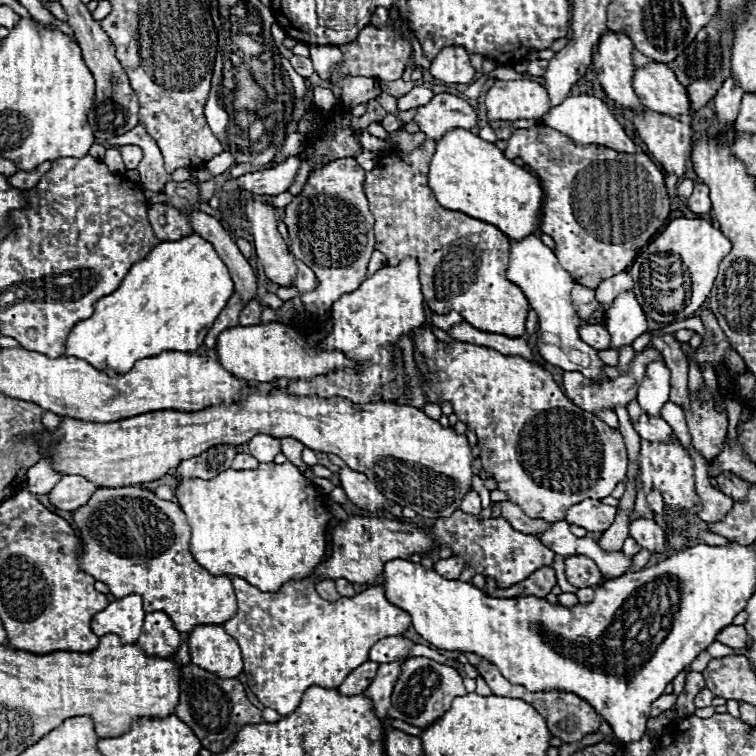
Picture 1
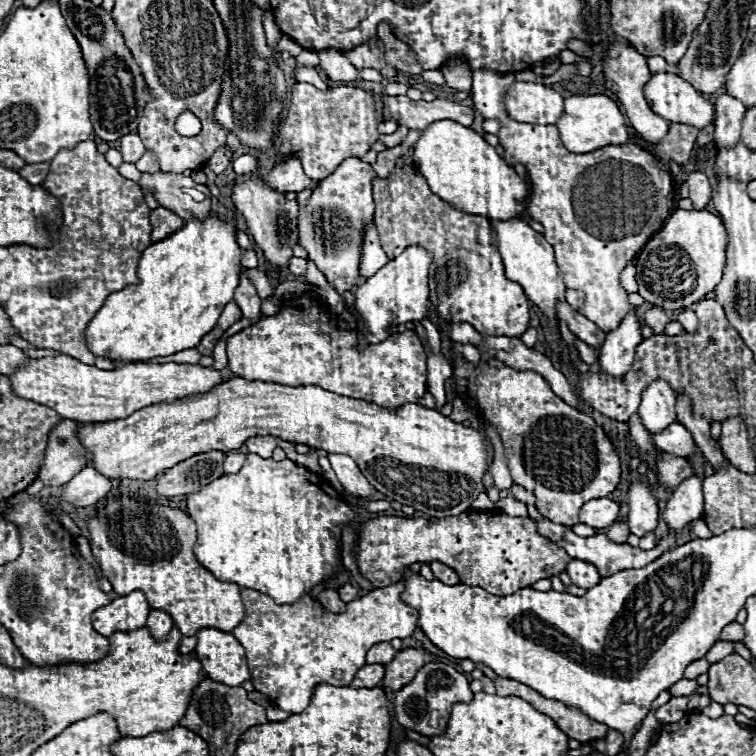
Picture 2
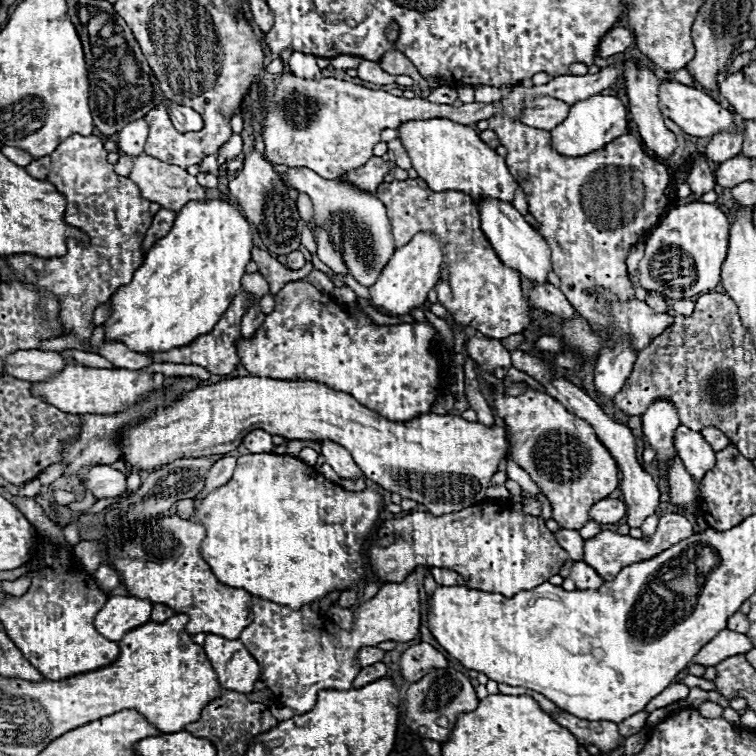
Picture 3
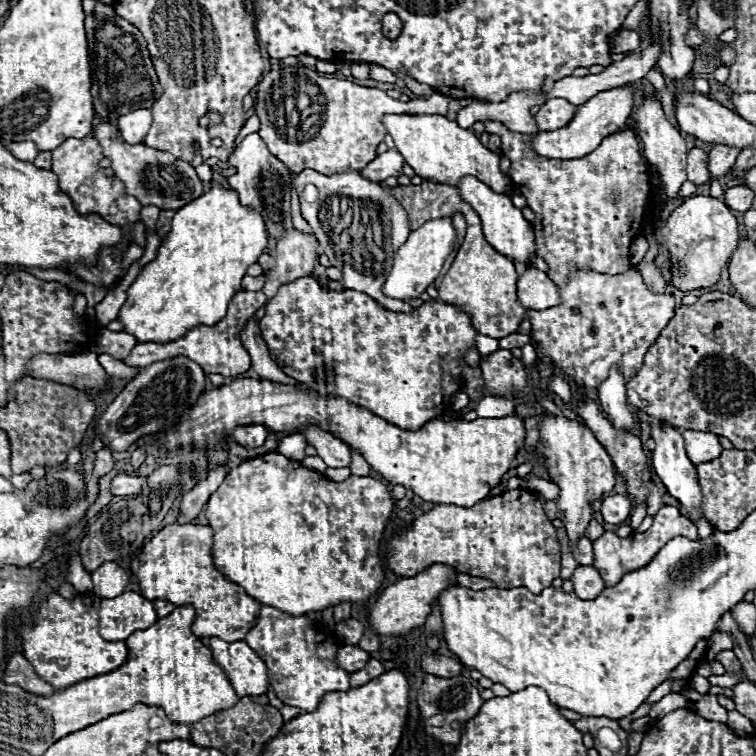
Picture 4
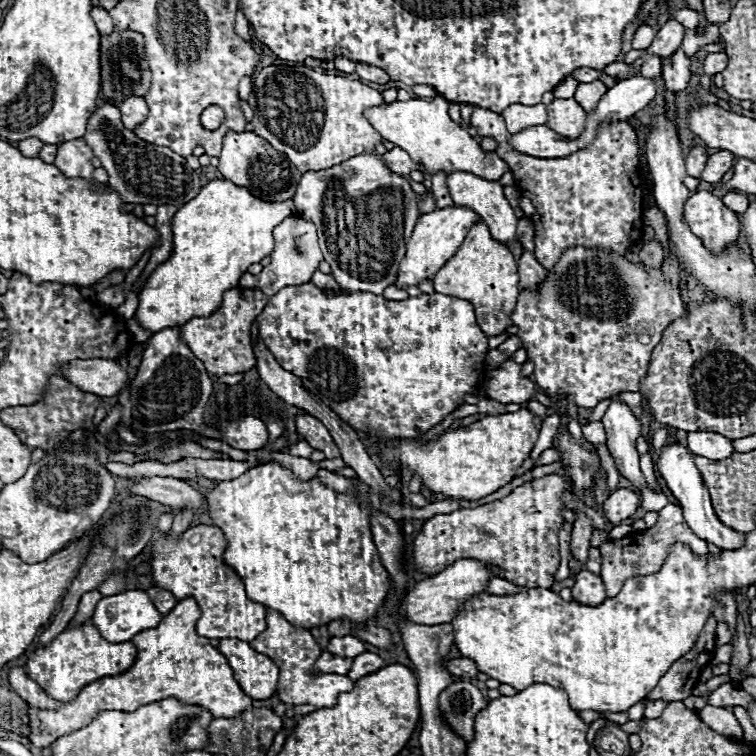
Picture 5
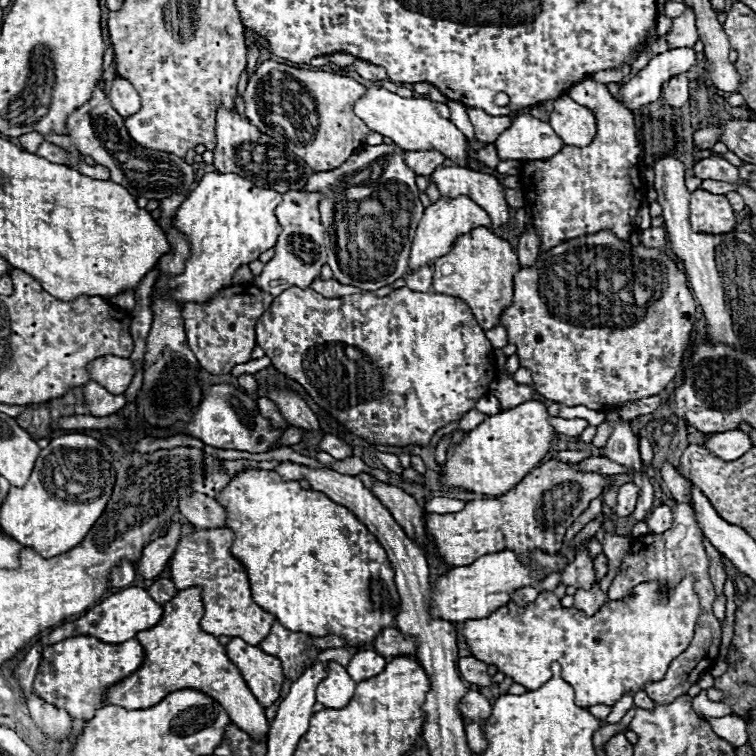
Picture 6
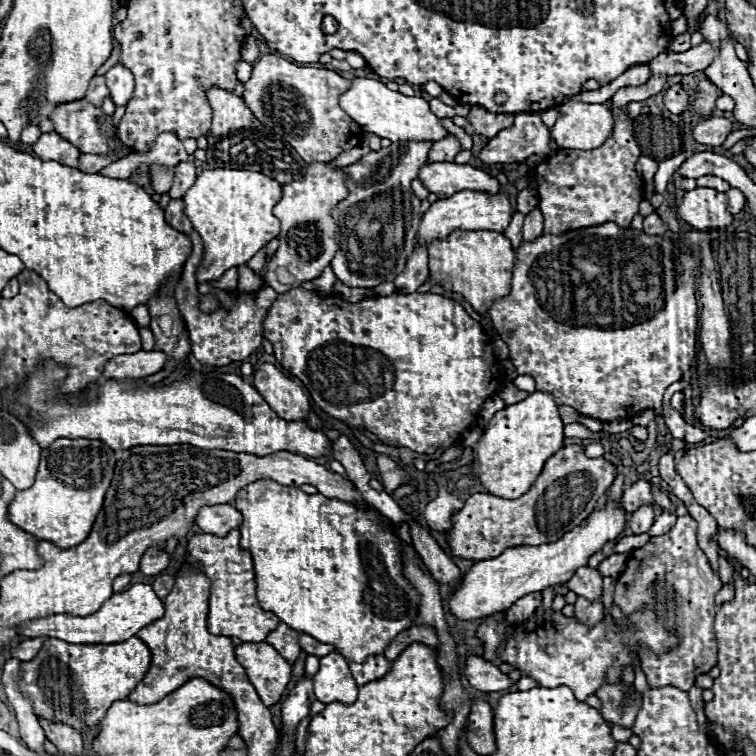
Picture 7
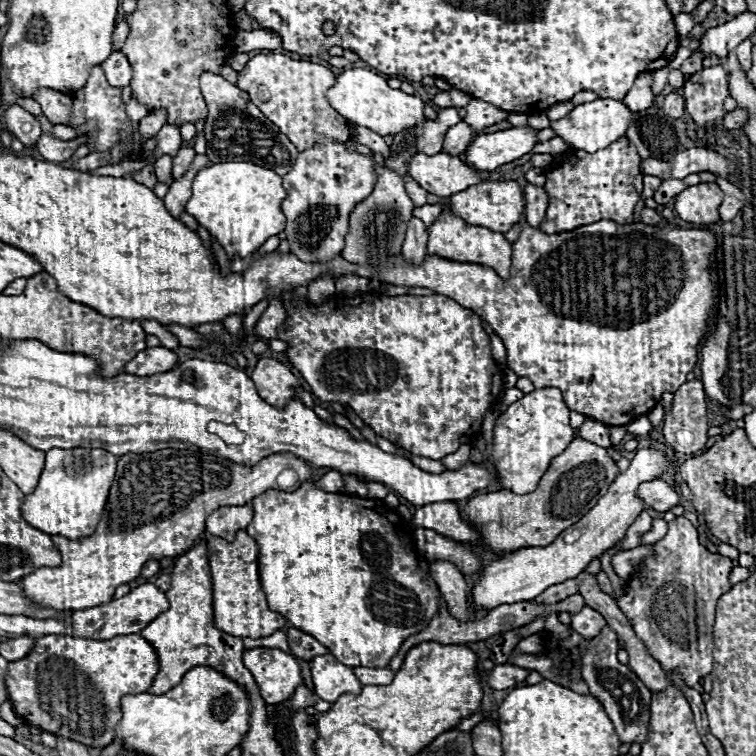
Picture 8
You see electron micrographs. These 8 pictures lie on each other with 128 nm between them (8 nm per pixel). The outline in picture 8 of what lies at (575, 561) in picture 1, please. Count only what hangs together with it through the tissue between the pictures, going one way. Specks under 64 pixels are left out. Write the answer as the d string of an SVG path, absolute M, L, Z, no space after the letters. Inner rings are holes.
M584 606L578 614L572 616L572 628L586 638L594 638L598 636L598 632L606 626L606 620L600 612L592 610L590 606Z

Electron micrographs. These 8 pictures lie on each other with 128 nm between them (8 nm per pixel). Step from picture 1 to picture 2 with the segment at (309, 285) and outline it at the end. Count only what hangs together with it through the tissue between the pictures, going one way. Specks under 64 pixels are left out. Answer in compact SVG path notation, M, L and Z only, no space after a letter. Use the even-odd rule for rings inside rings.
M292 256L292 258L290 258L290 264L288 264L288 268L290 268L290 274L304 278L304 276L306 276L306 268L308 268L308 260Z

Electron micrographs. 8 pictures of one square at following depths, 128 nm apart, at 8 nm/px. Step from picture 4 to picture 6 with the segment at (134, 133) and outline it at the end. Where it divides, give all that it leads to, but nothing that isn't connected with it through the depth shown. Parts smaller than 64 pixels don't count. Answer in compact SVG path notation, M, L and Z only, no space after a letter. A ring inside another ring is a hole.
M114 78L108 96L122 118L128 118L140 110L140 96L126 78Z

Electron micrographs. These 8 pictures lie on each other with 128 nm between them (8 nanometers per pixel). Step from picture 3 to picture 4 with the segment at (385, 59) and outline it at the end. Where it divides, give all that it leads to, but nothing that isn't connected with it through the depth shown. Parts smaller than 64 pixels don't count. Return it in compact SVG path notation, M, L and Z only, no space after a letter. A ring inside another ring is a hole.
M400 72L398 76L406 82L406 86L408 86L416 96L430 96L430 94L434 94L434 88L430 88L430 86L426 86L426 84L416 82L416 80L414 80L414 78L410 78L406 72Z

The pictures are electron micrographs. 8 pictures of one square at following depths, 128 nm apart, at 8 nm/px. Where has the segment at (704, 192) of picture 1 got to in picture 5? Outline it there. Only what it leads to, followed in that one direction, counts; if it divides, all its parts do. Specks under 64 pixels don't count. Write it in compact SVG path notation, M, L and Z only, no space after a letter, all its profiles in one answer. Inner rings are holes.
M694 146L690 152L688 152L688 158L686 158L686 172L688 176L694 176L694 178L700 178L702 170L704 170L704 164L706 164L706 150L704 146Z

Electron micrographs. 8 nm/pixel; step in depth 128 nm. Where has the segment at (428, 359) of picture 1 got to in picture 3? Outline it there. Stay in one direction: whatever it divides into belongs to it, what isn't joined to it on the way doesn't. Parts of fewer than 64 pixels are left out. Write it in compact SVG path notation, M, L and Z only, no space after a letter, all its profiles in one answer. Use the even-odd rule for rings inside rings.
M504 378L500 384L492 386L490 394L494 398L494 412L500 416L506 424L508 430L508 444L510 444L510 458L530 474L532 482L540 488L540 492L548 498L552 504L552 518L560 522L562 528L582 528L582 524L588 522L588 510L594 506L598 500L610 496L618 488L618 466L610 452L602 446L602 442L596 438L592 426L574 414L570 414L558 400L552 396L526 386L520 394L510 396L506 394L508 388L512 388L516 382L510 378Z

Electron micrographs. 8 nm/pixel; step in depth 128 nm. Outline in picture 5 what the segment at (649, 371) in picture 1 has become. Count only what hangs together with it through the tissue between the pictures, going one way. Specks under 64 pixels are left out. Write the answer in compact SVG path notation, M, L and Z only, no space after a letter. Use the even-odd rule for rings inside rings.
M668 444L662 448L660 456L658 456L658 470L662 474L662 478L666 480L668 488L672 490L672 494L678 498L682 510L684 510L684 518L688 522L688 526L692 528L694 534L698 534L702 540L718 546L720 550L734 550L738 546L742 546L742 534L734 532L732 528L726 528L714 514L712 506L710 506L710 494L704 486L704 480L698 472L698 468L694 466L692 454L688 452L688 448L684 448L682 444Z

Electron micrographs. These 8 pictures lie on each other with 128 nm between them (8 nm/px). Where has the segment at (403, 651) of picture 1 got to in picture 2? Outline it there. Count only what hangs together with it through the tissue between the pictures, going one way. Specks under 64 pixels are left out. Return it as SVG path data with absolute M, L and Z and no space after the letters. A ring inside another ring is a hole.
M390 642L374 644L374 646L368 650L366 664L388 664L388 662L396 656L396 652L398 652L398 650L394 650Z

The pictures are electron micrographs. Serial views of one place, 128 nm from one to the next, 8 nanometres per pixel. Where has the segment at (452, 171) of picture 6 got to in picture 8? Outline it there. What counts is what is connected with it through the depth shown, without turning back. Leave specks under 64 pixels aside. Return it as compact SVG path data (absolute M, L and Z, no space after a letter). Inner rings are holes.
M442 152L434 156L414 156L414 160L410 160L408 174L418 180L424 190L440 198L448 198L456 192L484 182L484 178L474 168L466 166L460 158Z

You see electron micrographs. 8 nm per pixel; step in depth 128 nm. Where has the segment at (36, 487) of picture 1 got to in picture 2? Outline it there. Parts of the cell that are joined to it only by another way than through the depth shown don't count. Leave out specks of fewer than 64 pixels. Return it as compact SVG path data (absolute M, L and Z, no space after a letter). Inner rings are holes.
M60 420L60 422L50 430L44 464L42 464L40 472L38 472L38 480L42 480L44 486L62 486L62 484L66 484L66 480L70 480L70 476L74 476L74 472L80 472L82 466L86 464L86 460L80 458L80 454L82 454L82 444L80 444L78 438L76 438L76 428L78 428L78 426L80 426L80 422Z

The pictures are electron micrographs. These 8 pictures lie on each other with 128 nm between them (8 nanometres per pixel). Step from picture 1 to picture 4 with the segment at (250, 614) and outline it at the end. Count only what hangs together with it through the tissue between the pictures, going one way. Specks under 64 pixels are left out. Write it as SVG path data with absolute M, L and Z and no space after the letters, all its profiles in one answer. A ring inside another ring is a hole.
M434 564L428 566L426 570L418 572L412 578L400 578L394 584L390 584L380 596L378 600L372 604L370 608L370 624L376 630L376 634L384 634L384 636L404 636L410 630L424 626L426 616L432 610L432 602L438 600L438 596L442 594L442 590L456 586L454 582L450 582L450 578L456 574L454 568L450 566L442 566L442 564ZM262 604L260 620L248 630L244 640L264 660L276 696L288 706L296 706L302 712L314 712L326 692L350 690L350 674L334 662L339 641L330 632L326 632L326 638L324 634L314 634L308 616L290 616Z

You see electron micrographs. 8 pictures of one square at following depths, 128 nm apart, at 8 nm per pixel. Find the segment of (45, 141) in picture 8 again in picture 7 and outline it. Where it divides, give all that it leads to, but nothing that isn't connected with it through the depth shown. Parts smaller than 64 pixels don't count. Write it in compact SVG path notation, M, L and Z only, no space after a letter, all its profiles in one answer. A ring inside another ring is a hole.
M56 132L42 134L40 140L32 148L40 160L56 160L56 162L66 164L70 168L78 168L80 150L74 148L68 140L64 140Z

